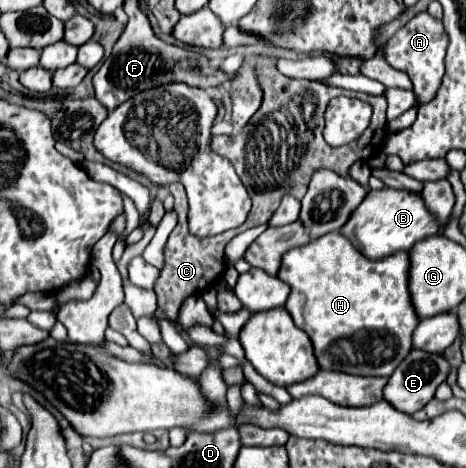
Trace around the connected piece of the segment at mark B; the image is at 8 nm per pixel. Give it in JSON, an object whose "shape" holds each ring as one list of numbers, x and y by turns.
{"shape":[[385,187,381,190,370,190,353,217,349,217,349,223,345,223,339,233,345,235,367,259,383,259,397,251,409,251,417,241,435,235,437,229,439,223,427,211,421,195]]}

